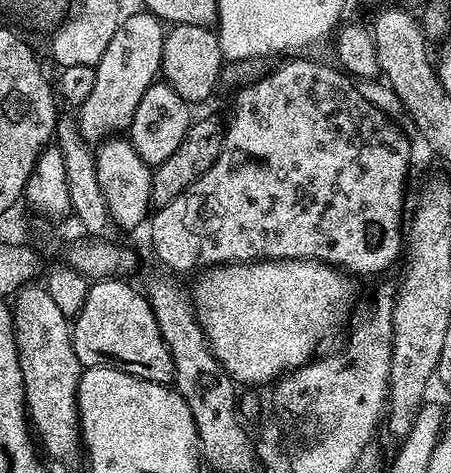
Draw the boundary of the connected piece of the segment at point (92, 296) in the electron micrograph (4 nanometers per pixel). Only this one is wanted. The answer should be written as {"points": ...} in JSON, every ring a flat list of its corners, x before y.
{"points":[[102,278,93,281,88,287,85,304,71,323,74,352,78,352,81,367,109,366,138,376,142,380,171,383,176,377,174,360,170,356,170,348,162,340,162,332,158,328,158,320,154,316,152,305,141,291,139,294,134,287,120,284,122,284,120,278]]}

